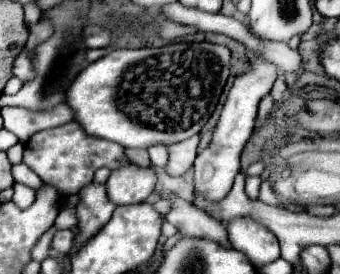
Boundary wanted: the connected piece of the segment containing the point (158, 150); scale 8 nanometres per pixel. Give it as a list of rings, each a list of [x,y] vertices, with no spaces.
[[[154,145],[154,147],[148,147],[148,155],[150,155],[150,163],[154,167],[164,167],[166,165],[166,159],[168,159],[168,149],[162,147],[162,145]]]

